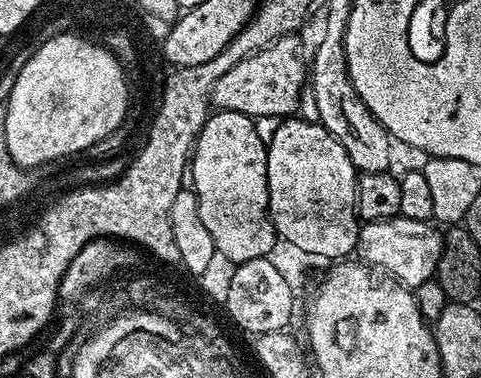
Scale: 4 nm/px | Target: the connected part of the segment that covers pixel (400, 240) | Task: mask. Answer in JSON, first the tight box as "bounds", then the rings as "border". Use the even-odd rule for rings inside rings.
{"bounds":[357,217,443,291],"border":[[[392,217],[390,221],[368,221],[360,224],[359,244],[357,257],[360,262],[374,267],[376,270],[384,269],[388,278],[394,279],[398,284],[414,291],[419,285],[432,280],[439,267],[439,256],[443,253],[443,237],[434,229],[434,224],[426,221],[414,221],[404,217]]]}

